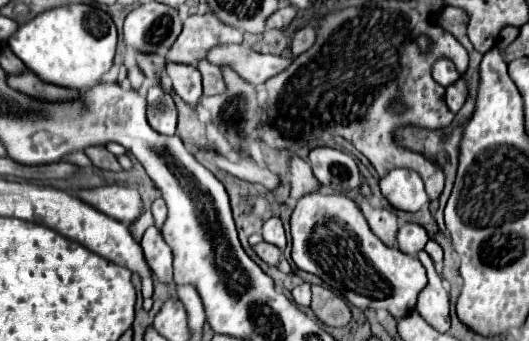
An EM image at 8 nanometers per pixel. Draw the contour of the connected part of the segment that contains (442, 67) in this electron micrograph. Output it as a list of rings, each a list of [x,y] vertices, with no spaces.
[[[438,59],[432,67],[432,77],[442,87],[448,87],[448,85],[452,85],[460,79],[460,73],[458,73],[458,69],[454,67],[454,63],[450,59]]]

